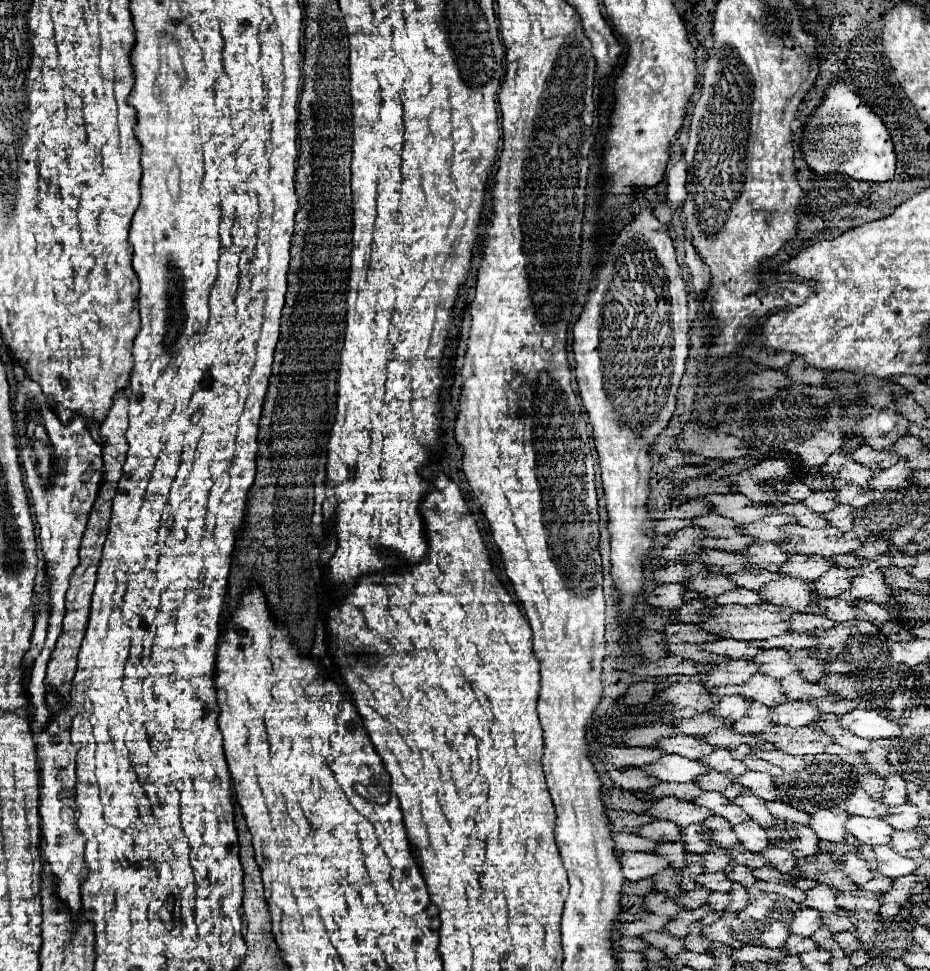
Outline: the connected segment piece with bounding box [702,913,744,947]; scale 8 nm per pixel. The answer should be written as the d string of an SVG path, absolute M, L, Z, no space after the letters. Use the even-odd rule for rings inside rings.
M724 913L716 923L702 927L702 933L704 933L710 941L720 941L720 943L726 943L726 945L730 945L730 947L742 947L742 945L744 945L744 943L740 943L740 941L734 939L730 913Z

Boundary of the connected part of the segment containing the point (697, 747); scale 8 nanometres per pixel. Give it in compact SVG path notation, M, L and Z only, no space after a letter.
M678 735L678 737L668 737L658 745L664 753L678 753L686 755L690 759L704 759L712 751L716 751L714 745L706 743L702 737L694 735Z

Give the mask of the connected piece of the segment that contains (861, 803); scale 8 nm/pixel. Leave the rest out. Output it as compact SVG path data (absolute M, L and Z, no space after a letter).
M864 791L852 793L852 797L848 797L844 801L844 807L846 807L848 813L852 813L852 815L864 815L864 817L882 817L890 809L890 805L886 805L886 803L882 803L878 799L872 799Z

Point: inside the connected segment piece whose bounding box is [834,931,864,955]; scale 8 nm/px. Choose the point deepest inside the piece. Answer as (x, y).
(849, 941)

